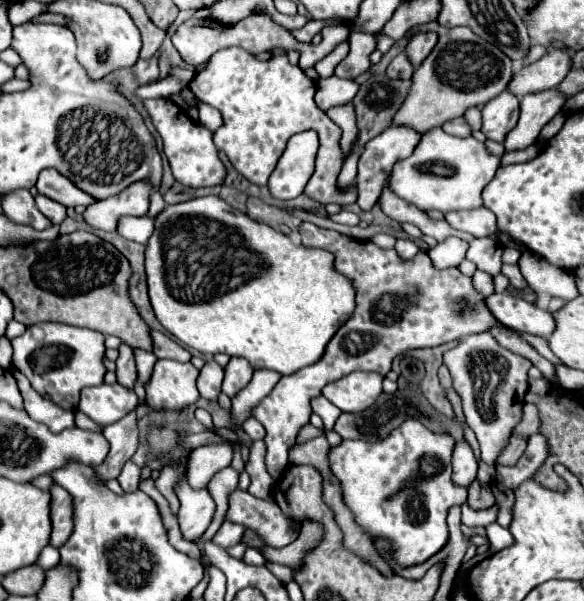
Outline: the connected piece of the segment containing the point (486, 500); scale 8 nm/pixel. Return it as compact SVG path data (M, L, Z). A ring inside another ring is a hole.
M478 479L468 487L468 505L472 509L488 509L496 503L490 485L488 483L480 483Z

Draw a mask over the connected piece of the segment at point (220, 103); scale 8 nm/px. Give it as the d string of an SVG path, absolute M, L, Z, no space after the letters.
M240 47L220 49L208 59L206 67L194 75L188 87L202 103L222 113L224 125L214 133L216 147L228 155L236 171L248 181L256 185L268 183L274 163L280 159L288 139L294 133L314 129L320 137L320 153L316 157L316 171L306 185L306 195L322 205L348 205L356 201L354 189L346 193L336 189L336 175L342 167L342 151L338 145L342 129L314 105L316 83L310 81L300 67L290 65L284 53L260 61Z

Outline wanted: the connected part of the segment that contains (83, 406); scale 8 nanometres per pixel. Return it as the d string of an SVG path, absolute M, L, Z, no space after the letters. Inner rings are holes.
M104 383L98 387L86 387L82 391L78 409L98 425L106 427L110 423L116 423L130 411L134 411L138 405L140 401L134 389L128 389L120 383L114 385Z

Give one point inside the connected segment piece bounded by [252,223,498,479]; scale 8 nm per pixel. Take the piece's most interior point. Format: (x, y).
(399, 306)

